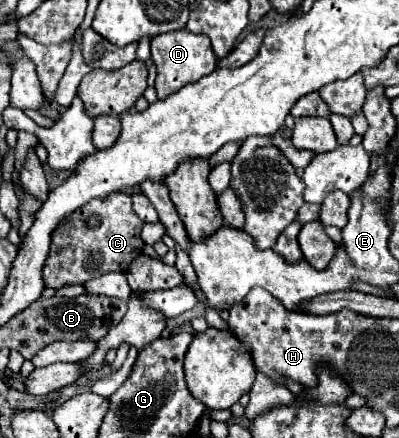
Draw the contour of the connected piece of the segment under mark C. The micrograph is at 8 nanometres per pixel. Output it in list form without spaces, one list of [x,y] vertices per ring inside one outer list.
[[[112,194],[108,202],[88,202],[84,210],[64,218],[60,230],[52,234],[52,250],[44,264],[44,284],[58,290],[66,284],[84,284],[110,270],[126,272],[132,260],[142,254],[142,226],[144,222],[132,210],[128,194]]]

